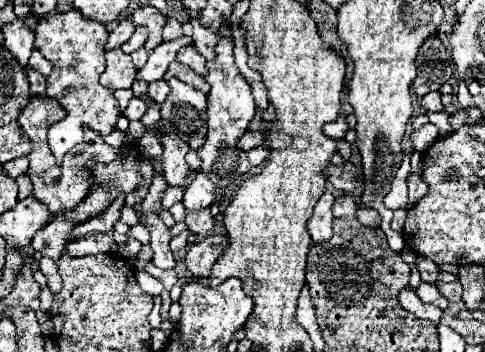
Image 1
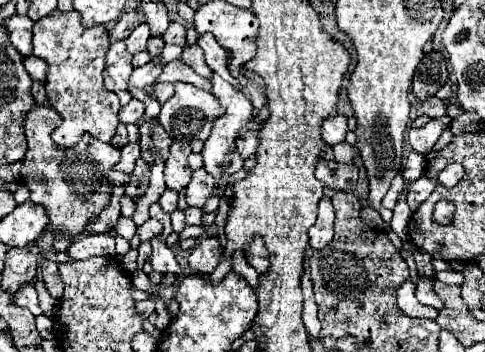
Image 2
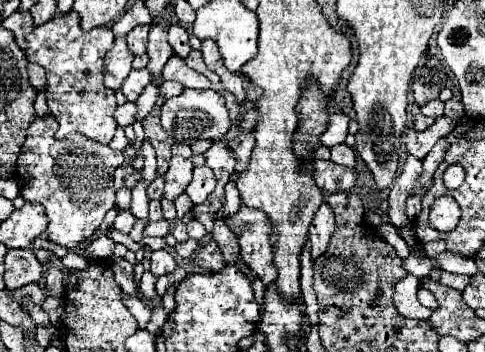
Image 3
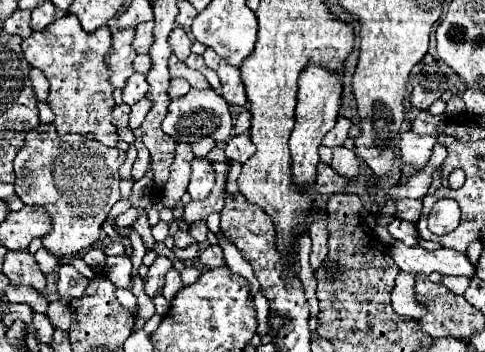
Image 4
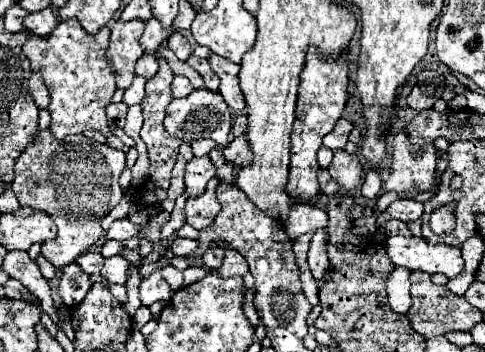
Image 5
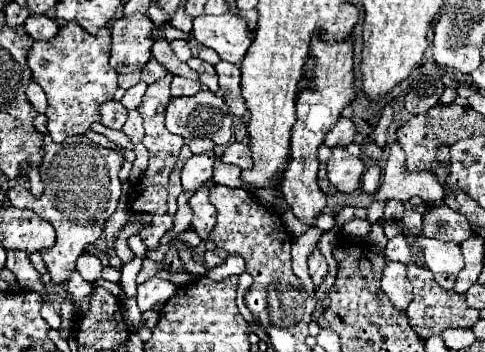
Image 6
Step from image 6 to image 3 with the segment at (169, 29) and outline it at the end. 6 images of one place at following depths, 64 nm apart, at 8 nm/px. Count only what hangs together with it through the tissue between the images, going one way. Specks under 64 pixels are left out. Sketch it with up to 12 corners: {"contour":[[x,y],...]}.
{"contour":[[150,24],[136,26],[128,34],[132,54],[146,54]]}

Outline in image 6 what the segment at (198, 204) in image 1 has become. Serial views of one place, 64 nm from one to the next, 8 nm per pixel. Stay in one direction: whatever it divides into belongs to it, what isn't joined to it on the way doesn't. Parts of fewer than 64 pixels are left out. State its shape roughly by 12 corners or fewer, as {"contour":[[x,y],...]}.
{"contour":[[192,156],[182,168],[182,188],[196,192],[212,178],[216,156]]}

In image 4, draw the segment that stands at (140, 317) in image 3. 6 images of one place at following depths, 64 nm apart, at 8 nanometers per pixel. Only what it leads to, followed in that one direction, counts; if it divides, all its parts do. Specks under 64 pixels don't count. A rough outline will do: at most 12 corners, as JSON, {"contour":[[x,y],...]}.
{"contour":[[117,288],[120,304],[136,315],[138,302],[132,292]]}

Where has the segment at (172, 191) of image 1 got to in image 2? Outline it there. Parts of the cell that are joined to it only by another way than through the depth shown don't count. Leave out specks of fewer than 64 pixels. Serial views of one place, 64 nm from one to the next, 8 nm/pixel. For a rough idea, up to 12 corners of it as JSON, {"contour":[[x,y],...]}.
{"contour":[[166,190],[160,206],[166,214],[176,210],[178,194]]}

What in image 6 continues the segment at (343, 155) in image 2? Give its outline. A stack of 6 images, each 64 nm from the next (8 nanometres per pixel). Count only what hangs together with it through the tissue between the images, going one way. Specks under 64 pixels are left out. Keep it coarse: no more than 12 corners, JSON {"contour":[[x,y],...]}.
{"contour":[[332,148],[328,180],[338,192],[360,188],[364,162]]}

